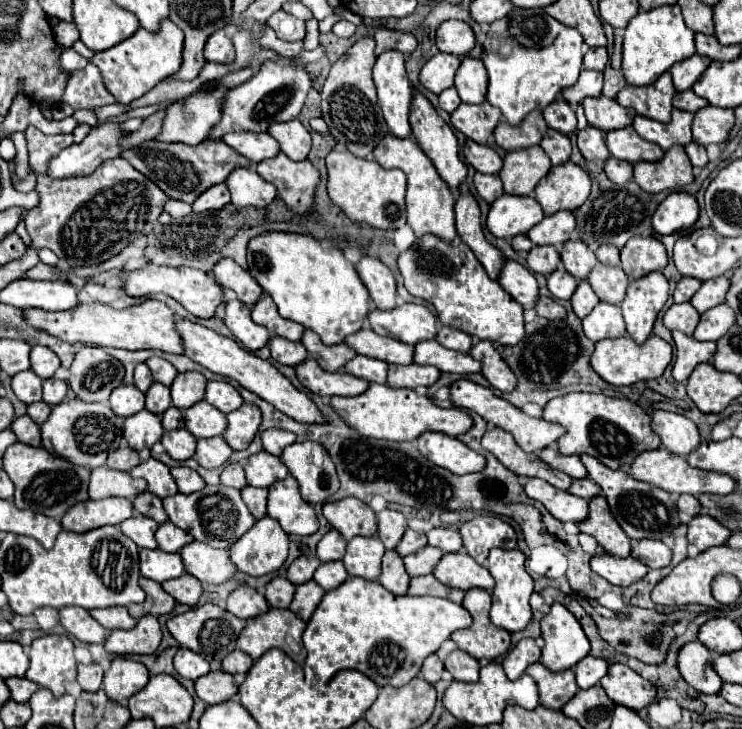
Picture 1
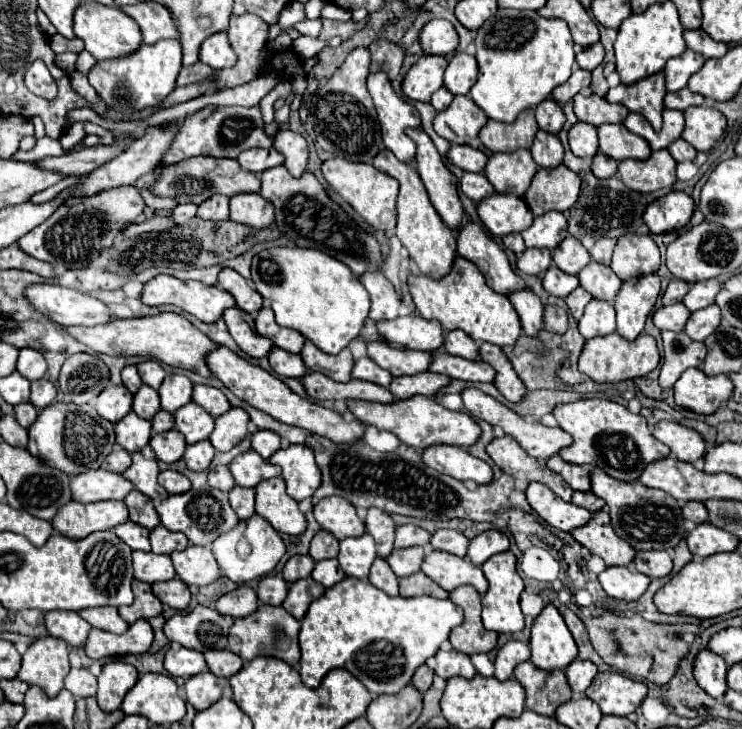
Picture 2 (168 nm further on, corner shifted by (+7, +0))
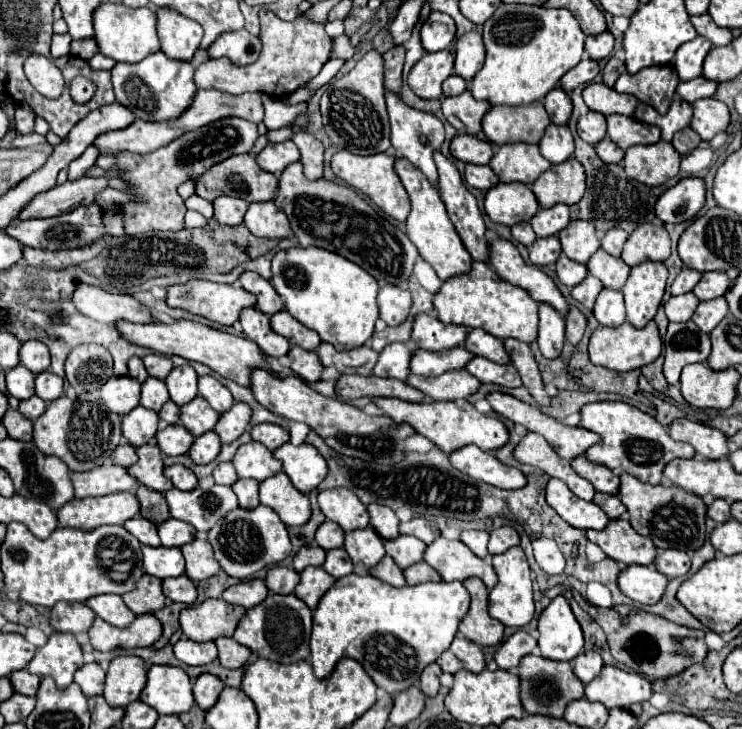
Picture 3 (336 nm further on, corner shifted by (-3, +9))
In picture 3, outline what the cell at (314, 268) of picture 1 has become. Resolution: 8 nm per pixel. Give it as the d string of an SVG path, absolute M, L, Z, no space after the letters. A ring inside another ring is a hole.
M289 248L273 256L271 284L285 302L285 310L297 318L303 326L315 330L323 342L333 344L337 350L351 350L363 346L371 334L377 310L377 280L351 260L327 252L323 248ZM295 268L299 276L291 282L285 278L285 270Z

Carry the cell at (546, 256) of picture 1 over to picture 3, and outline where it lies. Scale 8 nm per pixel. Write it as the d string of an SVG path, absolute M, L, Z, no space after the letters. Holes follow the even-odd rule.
M547 236L547 238L537 238L533 246L529 248L529 260L535 266L547 266L557 262L561 254L561 244L557 236Z

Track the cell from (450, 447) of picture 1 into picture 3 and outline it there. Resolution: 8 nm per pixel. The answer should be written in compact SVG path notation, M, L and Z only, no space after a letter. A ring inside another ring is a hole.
M471 444L451 452L449 460L459 472L475 480L493 484L497 488L523 488L527 484L527 478L523 476L523 472L519 472L517 468L505 466L493 454L483 452L481 448L475 448Z

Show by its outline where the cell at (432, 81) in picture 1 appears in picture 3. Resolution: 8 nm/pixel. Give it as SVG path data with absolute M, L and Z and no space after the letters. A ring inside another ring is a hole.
M439 50L439 52L427 52L409 72L409 88L425 100L441 98L441 84L445 78L453 74L453 52L451 50Z

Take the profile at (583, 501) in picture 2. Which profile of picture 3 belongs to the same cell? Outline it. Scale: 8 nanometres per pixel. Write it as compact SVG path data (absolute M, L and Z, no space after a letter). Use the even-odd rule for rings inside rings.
M597 492L595 498L593 498L593 502L599 508L603 508L609 518L621 518L621 516L625 516L627 508L623 508L623 504L621 504L621 500L617 496L607 496L603 492Z

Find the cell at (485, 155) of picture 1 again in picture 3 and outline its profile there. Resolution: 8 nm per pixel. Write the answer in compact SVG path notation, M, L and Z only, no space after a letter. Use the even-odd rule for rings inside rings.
M457 134L451 140L451 156L471 164L489 164L493 148L487 140L479 140L471 134Z

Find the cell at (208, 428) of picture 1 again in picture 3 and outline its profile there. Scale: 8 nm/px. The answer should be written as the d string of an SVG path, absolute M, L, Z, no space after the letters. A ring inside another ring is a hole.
M197 396L189 404L181 406L181 424L195 438L213 430L213 426L217 424L217 418L219 418L219 414L201 396Z

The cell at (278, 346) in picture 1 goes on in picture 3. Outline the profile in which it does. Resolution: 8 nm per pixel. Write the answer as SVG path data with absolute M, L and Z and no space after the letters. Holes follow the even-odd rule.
M291 346L287 356L291 360L291 370L295 374L299 374L303 380L315 382L315 380L321 378L323 364L319 362L319 356L315 352L307 352L307 350L299 348L299 346Z

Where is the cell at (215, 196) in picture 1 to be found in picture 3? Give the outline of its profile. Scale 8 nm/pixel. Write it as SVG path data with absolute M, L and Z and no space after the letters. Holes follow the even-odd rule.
M219 196L213 200L215 206L215 220L219 224L227 224L227 226L237 226L243 222L243 216L247 212L249 202L241 200L241 198L233 198L233 196Z

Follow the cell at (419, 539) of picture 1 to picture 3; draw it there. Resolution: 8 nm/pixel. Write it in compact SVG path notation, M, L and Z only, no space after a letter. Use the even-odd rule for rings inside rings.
M413 518L409 522L403 522L399 526L399 532L415 536L415 538L423 540L425 544L431 544L435 538L439 538L437 524L433 520L427 520L427 518Z

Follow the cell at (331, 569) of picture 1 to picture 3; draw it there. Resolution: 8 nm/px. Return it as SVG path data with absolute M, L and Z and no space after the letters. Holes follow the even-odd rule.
M339 548L339 550L329 550L327 552L327 560L325 560L323 568L333 578L343 578L343 576L347 576L347 574L353 572L353 562L351 562L349 554L343 548Z

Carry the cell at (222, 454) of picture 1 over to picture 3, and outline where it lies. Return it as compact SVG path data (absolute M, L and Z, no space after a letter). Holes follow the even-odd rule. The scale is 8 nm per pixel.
M211 430L211 432L195 438L195 442L193 442L191 450L189 450L189 456L191 456L191 460L195 464L209 464L209 462L213 462L217 458L219 450L221 450L221 440Z

